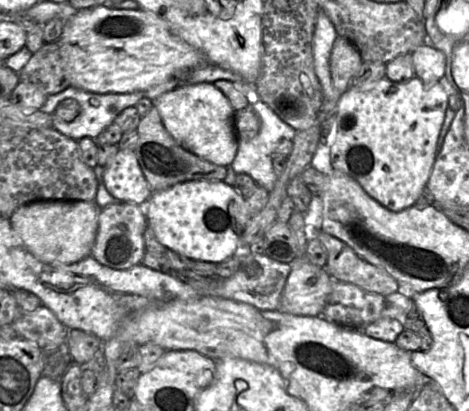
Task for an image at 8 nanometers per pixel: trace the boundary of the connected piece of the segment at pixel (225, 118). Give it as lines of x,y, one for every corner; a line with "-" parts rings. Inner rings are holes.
210,82
185,84
155,100
168,133
185,149
217,165
230,166
238,140
233,127
234,108
227,97

